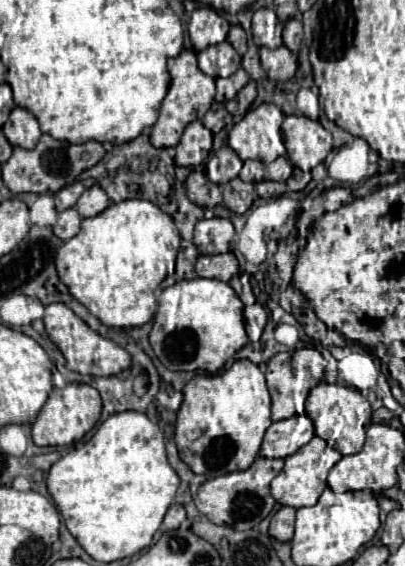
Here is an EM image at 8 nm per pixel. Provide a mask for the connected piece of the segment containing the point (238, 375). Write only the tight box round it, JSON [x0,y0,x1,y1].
[175,359,271,473]

